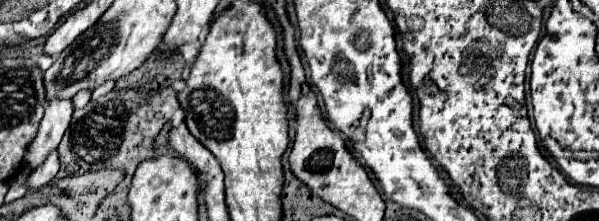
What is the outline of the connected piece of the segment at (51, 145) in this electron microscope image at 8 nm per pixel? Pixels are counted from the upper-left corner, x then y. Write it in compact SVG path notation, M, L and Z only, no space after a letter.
M55 100L49 102L45 116L41 120L39 132L35 136L35 140L29 144L27 152L25 152L25 166L29 170L37 168L41 162L47 160L47 156L57 150L69 122L71 122L71 114L73 114L73 106L71 100Z

